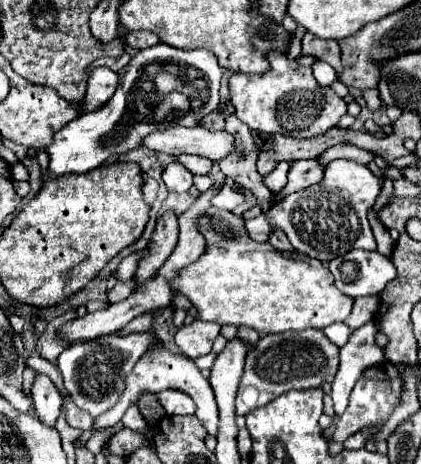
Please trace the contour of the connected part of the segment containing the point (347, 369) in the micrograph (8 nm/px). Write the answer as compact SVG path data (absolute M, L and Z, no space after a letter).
M370 321L356 329L350 341L340 349L340 369L332 383L332 399L338 415L342 415L348 407L348 395L360 373L370 365L380 365L386 359L384 351L374 341L378 331L378 323Z

